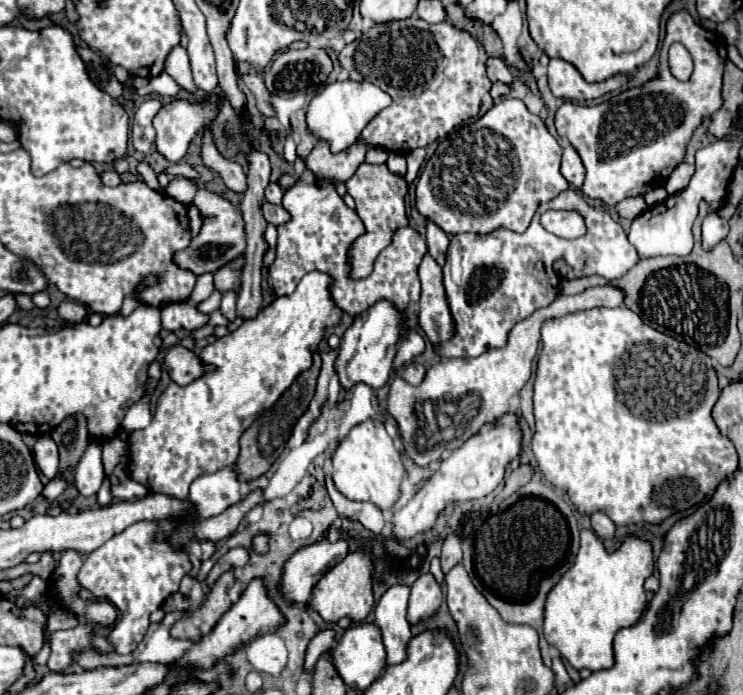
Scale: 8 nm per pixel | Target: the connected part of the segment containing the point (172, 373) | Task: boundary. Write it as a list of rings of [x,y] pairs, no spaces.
[[[181,345],[171,347],[163,357],[165,371],[177,385],[189,385],[193,379],[201,377],[205,373],[205,367],[201,367],[201,359],[197,355]]]

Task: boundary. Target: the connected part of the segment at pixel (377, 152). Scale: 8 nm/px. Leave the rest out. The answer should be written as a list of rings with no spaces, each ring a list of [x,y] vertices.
[[[371,147],[367,151],[367,157],[365,157],[365,163],[373,163],[373,165],[379,165],[379,163],[385,163],[387,161],[387,151],[385,149],[379,149],[379,147]]]

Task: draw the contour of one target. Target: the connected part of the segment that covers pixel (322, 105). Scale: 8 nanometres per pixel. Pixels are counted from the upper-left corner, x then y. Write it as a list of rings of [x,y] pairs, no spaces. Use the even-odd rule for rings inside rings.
[[[351,79],[343,83],[331,83],[325,85],[325,89],[311,99],[307,109],[307,131],[319,141],[327,141],[331,153],[339,153],[345,151],[349,145],[353,145],[359,133],[369,123],[369,119],[373,119],[381,109],[389,105],[391,105],[391,97],[373,83],[367,81],[357,83]]]

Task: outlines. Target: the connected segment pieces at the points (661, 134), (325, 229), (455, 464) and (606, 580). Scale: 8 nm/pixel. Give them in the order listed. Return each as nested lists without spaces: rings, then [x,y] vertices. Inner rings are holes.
[[[687,11],[673,13],[667,21],[667,35],[661,45],[661,57],[659,57],[659,77],[645,83],[643,87],[635,87],[629,91],[619,93],[617,97],[613,95],[609,101],[593,107],[585,105],[573,105],[571,101],[565,101],[557,113],[555,113],[555,127],[559,137],[565,137],[575,151],[579,153],[583,165],[585,165],[585,181],[583,181],[583,195],[589,199],[605,199],[611,205],[619,203],[621,199],[635,197],[635,195],[645,195],[645,189],[661,187],[671,171],[683,161],[685,147],[695,131],[695,127],[701,123],[701,117],[711,117],[719,107],[721,107],[721,77],[723,77],[723,67],[727,59],[727,47],[725,41],[719,33],[703,29],[699,23],[693,21],[693,17]],[[671,43],[683,43],[687,51],[693,57],[695,69],[689,81],[681,83],[677,81],[667,63],[667,49]]]
[[[303,171],[299,183],[289,187],[283,195],[283,207],[289,211],[291,219],[277,227],[277,251],[275,261],[269,267],[269,287],[275,295],[291,295],[301,281],[301,277],[309,271],[321,271],[331,277],[329,293],[333,303],[347,315],[357,317],[377,301],[387,299],[395,309],[405,311],[411,303],[419,301],[419,279],[417,279],[417,263],[421,263],[427,253],[425,239],[413,227],[401,227],[393,233],[391,245],[379,253],[373,265],[373,273],[367,279],[351,279],[351,267],[347,251],[353,241],[365,233],[365,227],[357,213],[349,209],[343,199],[337,195],[333,185],[317,187],[315,175],[311,171]]]
[[[503,415],[493,427],[485,427],[471,439],[467,439],[459,449],[455,449],[447,459],[441,461],[439,471],[435,471],[427,483],[415,493],[415,497],[391,517],[391,535],[399,541],[411,539],[419,533],[429,531],[437,517],[453,503],[473,501],[489,495],[505,475],[505,467],[519,455],[521,431],[517,427],[517,415]]]
[[[581,531],[581,551],[575,559],[575,565],[561,577],[557,587],[549,593],[547,605],[545,605],[545,625],[543,633],[549,645],[555,645],[561,655],[579,671],[579,669],[589,669],[589,671],[599,671],[599,669],[609,669],[615,663],[613,655],[613,637],[619,629],[629,627],[637,623],[641,617],[641,611],[645,609],[645,589],[643,581],[653,573],[653,555],[651,555],[651,545],[643,539],[629,537],[621,543],[619,549],[609,553],[603,545],[601,539],[593,531]]]

